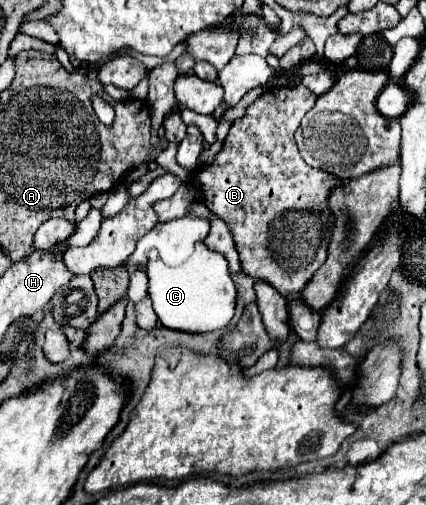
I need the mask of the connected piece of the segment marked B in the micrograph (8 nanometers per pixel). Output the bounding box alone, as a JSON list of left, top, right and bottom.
[191,84,341,296]

